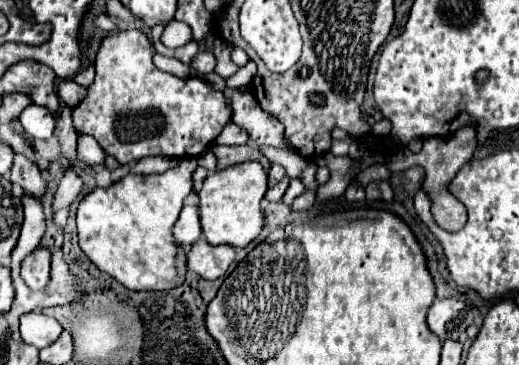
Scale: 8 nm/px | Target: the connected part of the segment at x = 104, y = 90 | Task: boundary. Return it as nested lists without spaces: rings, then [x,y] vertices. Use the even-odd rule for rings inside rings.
[[[115,31],[108,34],[102,40],[94,62],[94,82],[87,88],[85,99],[72,112],[76,133],[92,135],[100,143],[100,147],[122,165],[150,155],[168,155],[174,159],[198,157],[200,153],[210,149],[212,141],[232,119],[232,109],[228,107],[222,91],[216,91],[212,85],[198,77],[182,79],[172,73],[160,71],[152,63],[152,55],[154,49],[148,37],[140,31]]]

